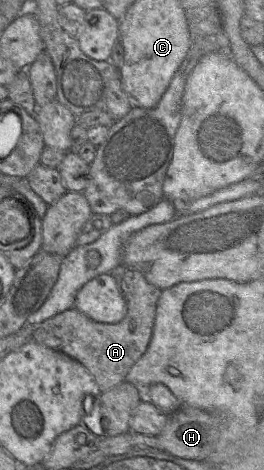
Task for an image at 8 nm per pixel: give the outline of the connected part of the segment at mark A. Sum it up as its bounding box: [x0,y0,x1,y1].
[32,264,162,392]

